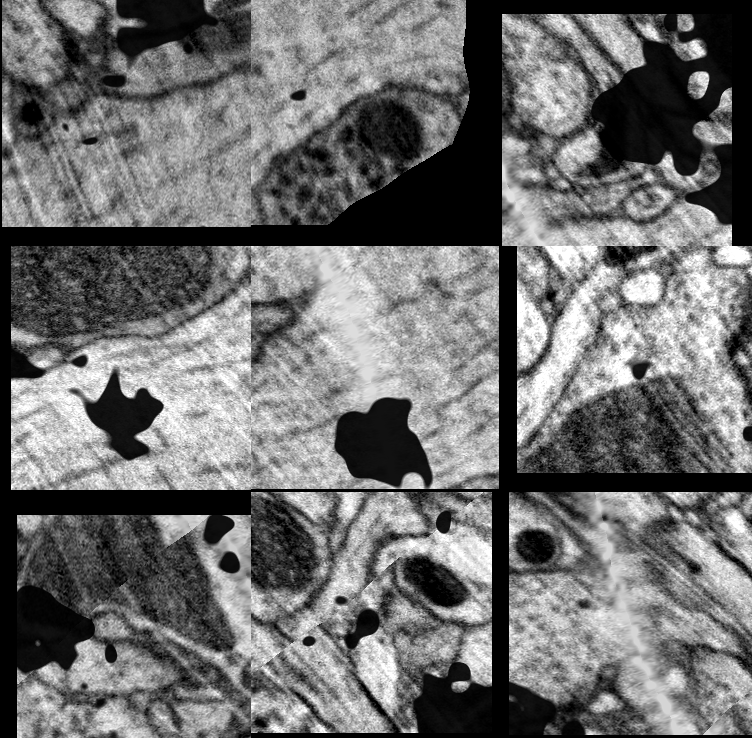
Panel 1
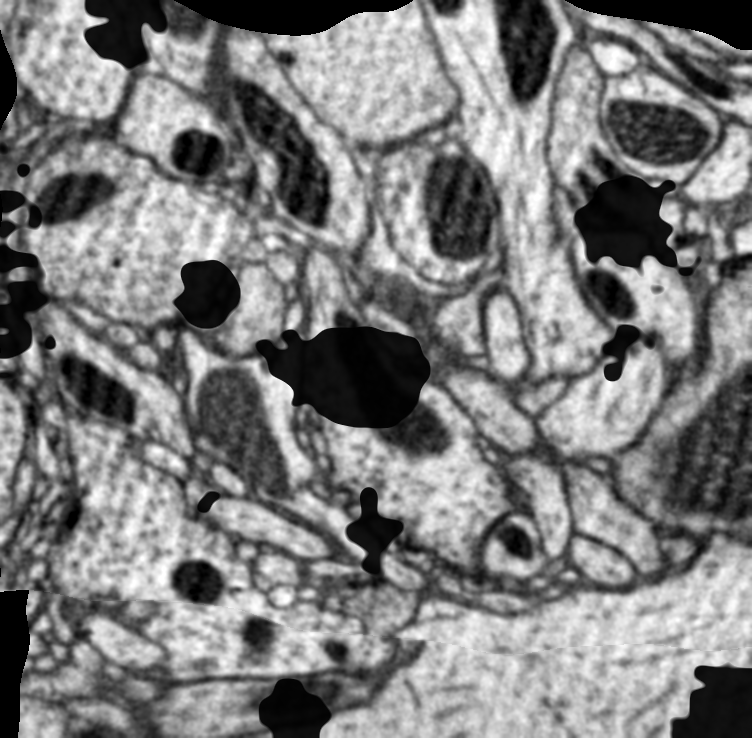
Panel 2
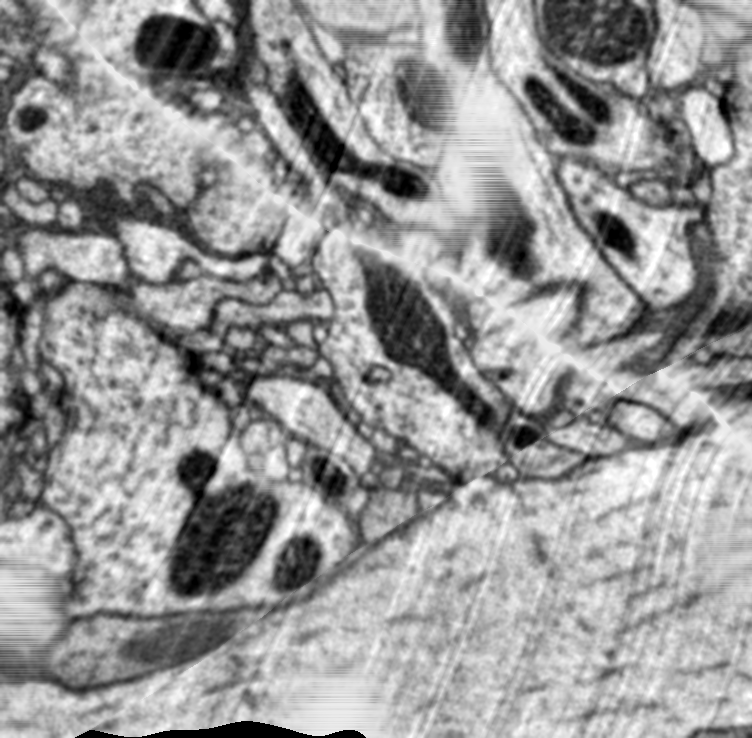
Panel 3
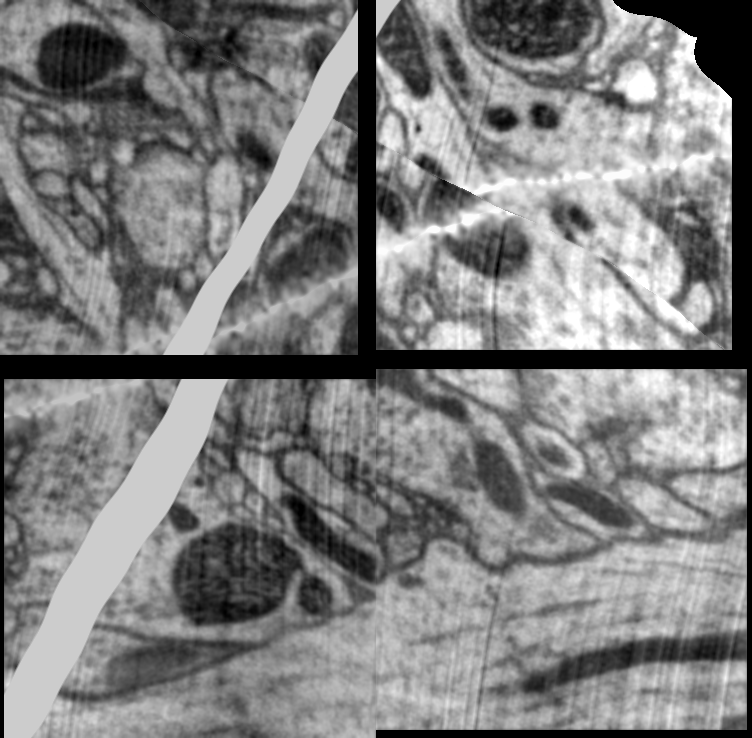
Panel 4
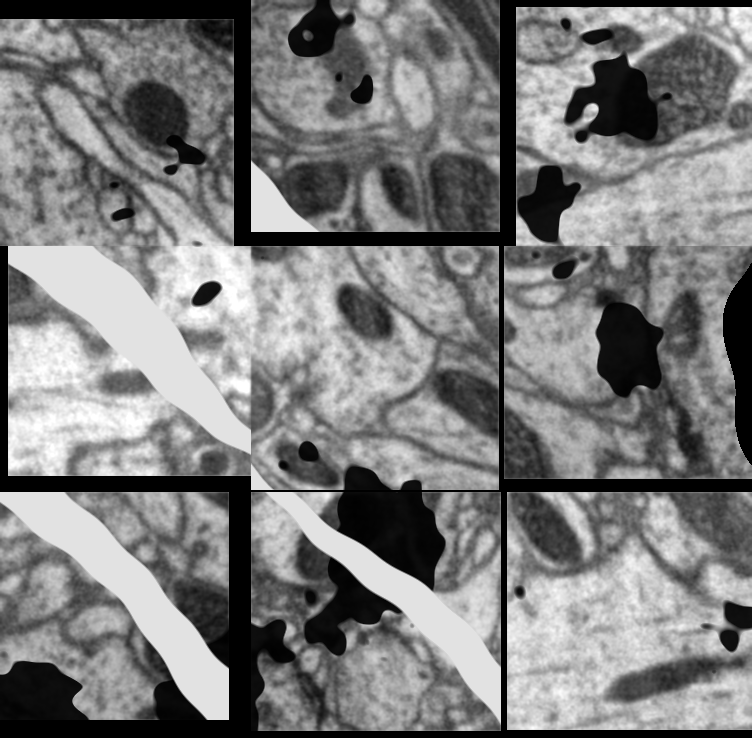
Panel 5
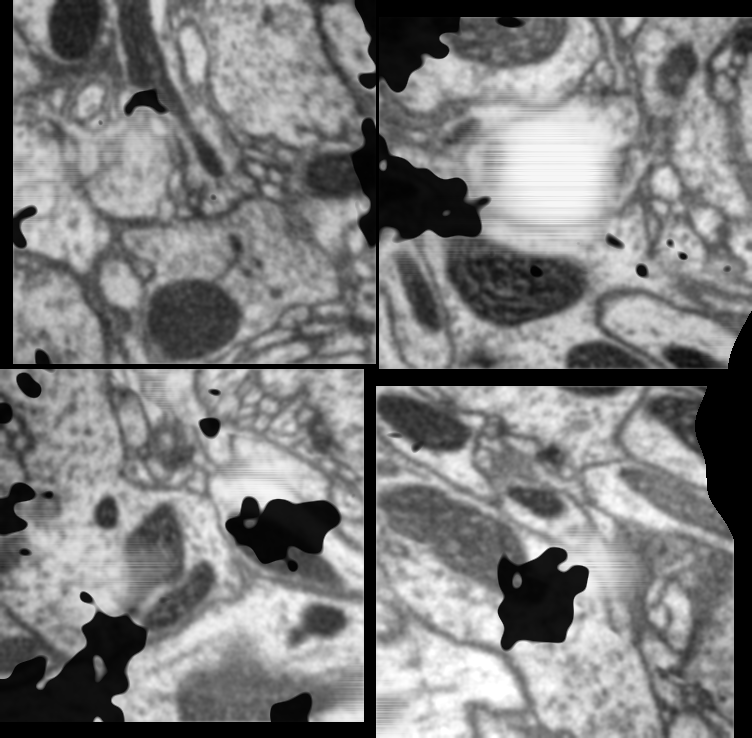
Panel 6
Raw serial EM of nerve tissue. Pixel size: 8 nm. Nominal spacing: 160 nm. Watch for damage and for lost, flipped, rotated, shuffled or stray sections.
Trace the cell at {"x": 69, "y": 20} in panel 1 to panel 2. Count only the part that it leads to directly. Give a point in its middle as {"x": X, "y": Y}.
{"x": 123, "y": 646}

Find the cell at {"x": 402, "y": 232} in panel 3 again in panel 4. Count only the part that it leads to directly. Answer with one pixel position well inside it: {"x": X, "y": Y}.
{"x": 389, "y": 285}

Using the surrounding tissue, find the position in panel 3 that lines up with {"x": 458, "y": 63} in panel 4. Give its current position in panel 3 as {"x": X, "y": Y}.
{"x": 516, "y": 72}

